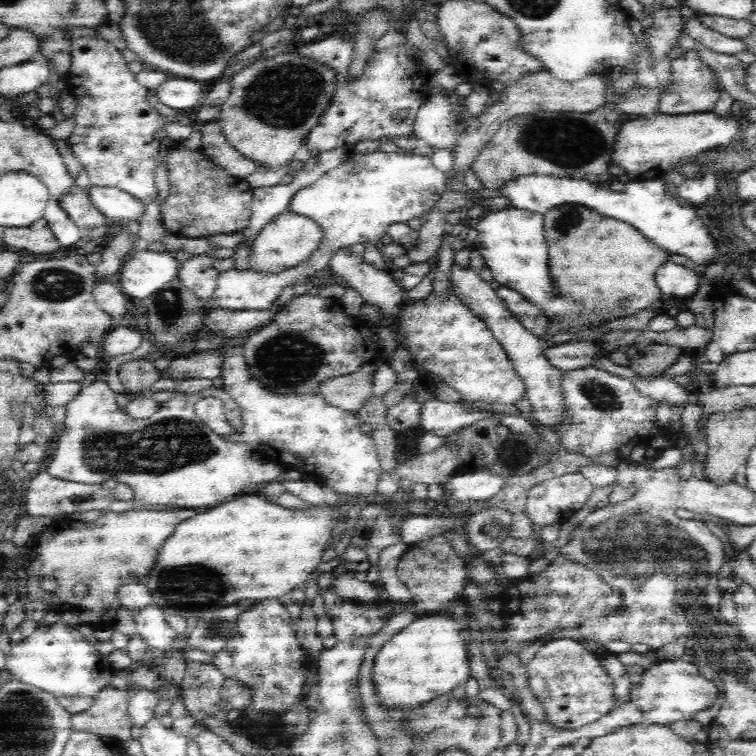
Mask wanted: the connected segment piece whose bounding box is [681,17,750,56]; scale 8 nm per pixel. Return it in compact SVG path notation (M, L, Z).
M696 17L683 20L681 25L683 26L682 31L685 32L687 36L714 52L732 56L750 52L750 45L744 43L744 39L724 36L724 34L720 34L720 32L706 27L706 25Z

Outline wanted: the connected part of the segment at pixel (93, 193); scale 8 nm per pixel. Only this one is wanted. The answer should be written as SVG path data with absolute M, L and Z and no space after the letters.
M93 186L88 193L92 204L105 216L116 223L135 227L144 216L145 204L131 194L117 188Z

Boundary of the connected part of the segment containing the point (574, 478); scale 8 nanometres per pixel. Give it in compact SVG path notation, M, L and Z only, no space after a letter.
M580 473L568 474L535 484L525 502L525 515L539 526L567 521L588 500L594 490Z

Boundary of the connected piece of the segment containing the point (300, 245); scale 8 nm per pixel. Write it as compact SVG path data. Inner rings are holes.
M286 210L286 212L275 216L253 238L249 246L247 270L260 274L280 274L290 268L296 268L316 250L322 238L323 232L315 220L310 220L306 216L298 216L295 212Z

